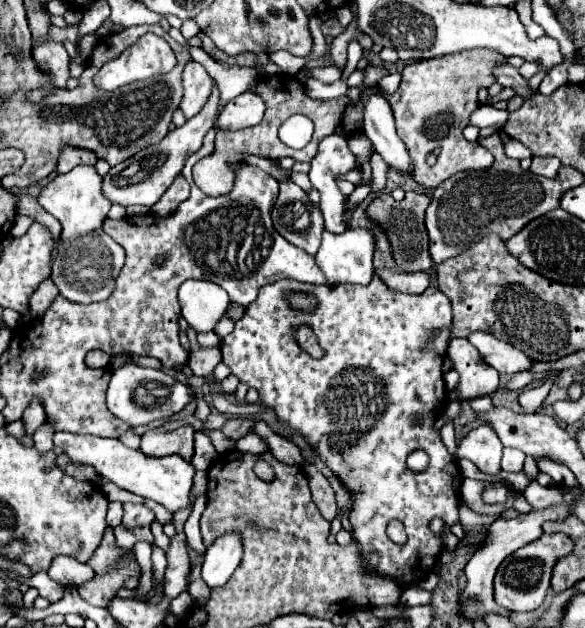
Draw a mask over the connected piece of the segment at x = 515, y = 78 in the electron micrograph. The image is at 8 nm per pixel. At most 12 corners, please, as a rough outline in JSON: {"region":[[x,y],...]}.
{"region":[[497,68],[497,82],[513,88],[521,98],[531,98],[529,88],[517,68]]}

